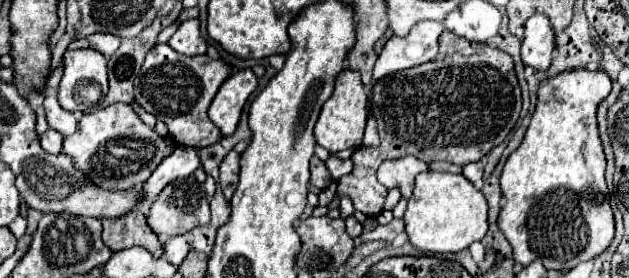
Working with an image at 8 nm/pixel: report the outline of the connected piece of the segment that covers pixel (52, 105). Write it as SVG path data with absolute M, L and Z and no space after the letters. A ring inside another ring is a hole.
M50 94L44 98L44 114L48 120L48 126L58 130L62 136L70 136L76 130L76 116L74 112L68 112L64 108L60 108L56 94Z

